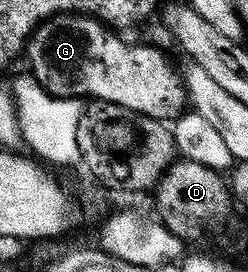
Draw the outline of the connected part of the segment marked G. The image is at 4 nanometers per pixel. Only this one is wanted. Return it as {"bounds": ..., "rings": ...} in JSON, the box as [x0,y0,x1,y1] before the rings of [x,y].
{"bounds":[24,16,188,120],"rings":[[[52,16],[39,24],[24,56],[30,59],[29,71],[53,96],[91,96],[91,101],[119,104],[153,120],[177,120],[188,108],[188,93],[180,72],[166,61],[160,49],[125,44],[118,36],[93,16]]]}

